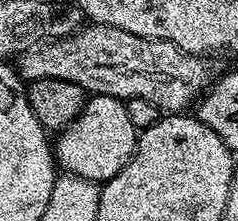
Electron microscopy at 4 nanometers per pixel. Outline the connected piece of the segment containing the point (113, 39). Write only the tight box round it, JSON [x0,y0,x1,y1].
[17,24,209,112]

